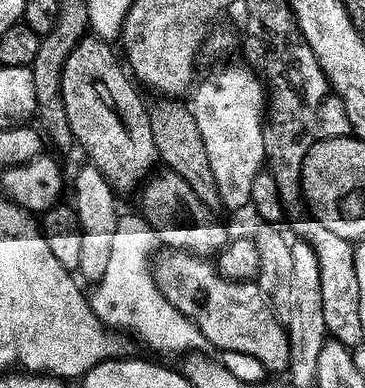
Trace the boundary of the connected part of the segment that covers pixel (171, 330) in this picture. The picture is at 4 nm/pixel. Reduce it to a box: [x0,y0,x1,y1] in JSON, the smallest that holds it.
[91,214,206,356]

